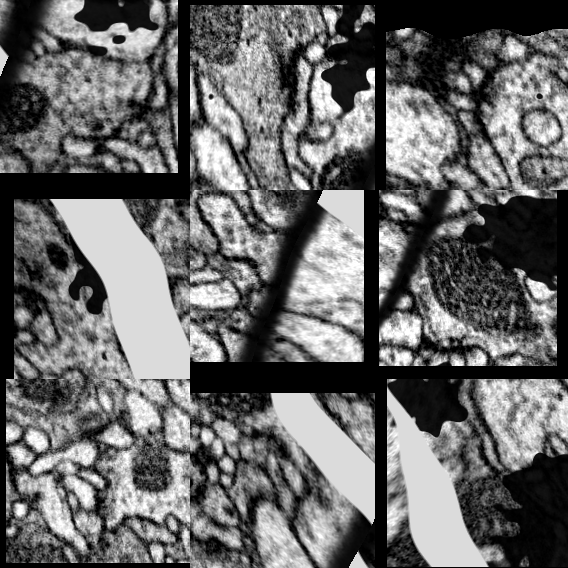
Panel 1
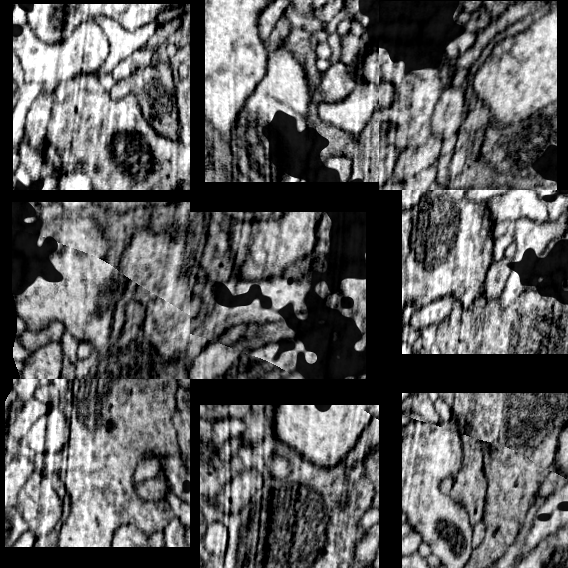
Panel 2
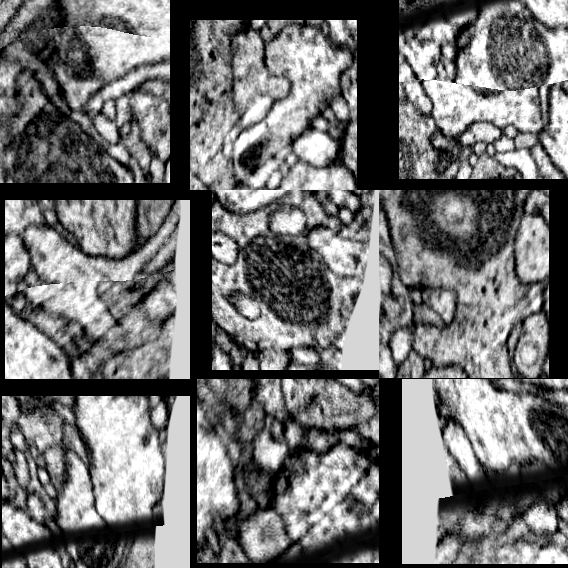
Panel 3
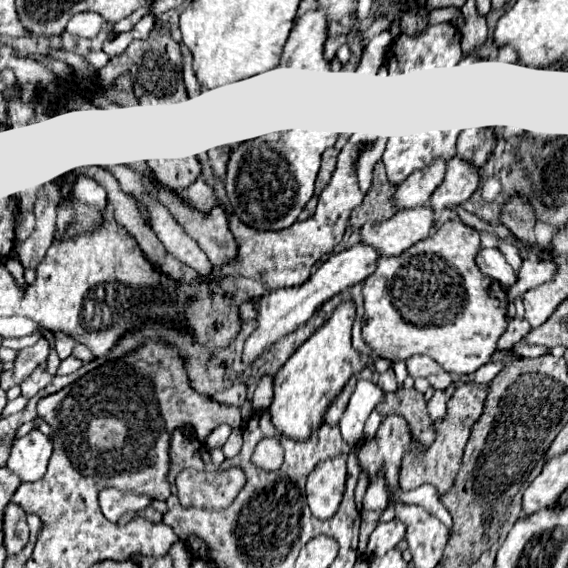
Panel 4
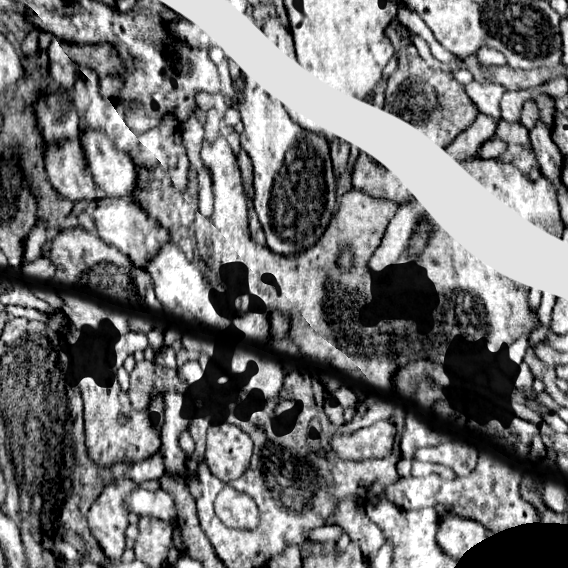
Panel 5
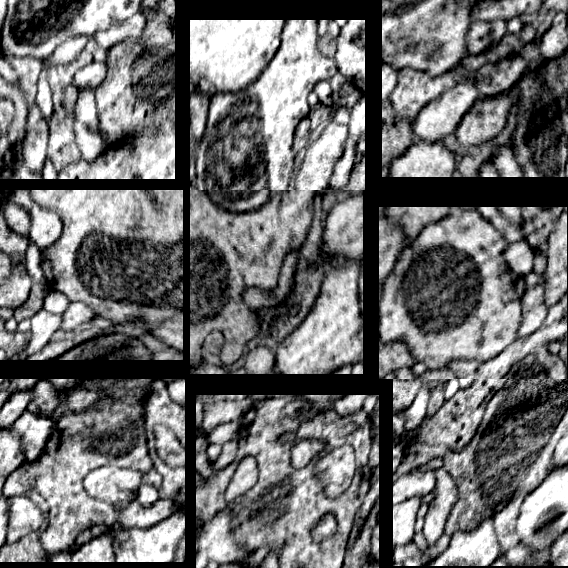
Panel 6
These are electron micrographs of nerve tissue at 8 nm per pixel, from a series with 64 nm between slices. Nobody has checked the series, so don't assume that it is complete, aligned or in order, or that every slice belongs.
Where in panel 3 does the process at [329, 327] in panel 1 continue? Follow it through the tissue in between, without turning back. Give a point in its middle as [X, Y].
[69, 289]

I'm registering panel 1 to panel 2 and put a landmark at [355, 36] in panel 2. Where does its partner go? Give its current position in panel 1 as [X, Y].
[195, 448]

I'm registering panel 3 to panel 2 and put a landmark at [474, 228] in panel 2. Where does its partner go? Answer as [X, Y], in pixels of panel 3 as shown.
[479, 55]

